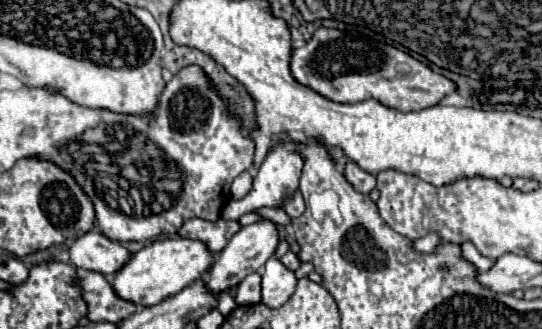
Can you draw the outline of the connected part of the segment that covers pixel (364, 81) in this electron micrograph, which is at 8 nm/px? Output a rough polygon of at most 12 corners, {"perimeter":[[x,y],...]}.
{"perimeter":[[319,28],[291,74],[333,102],[435,106],[451,80],[389,44]]}

